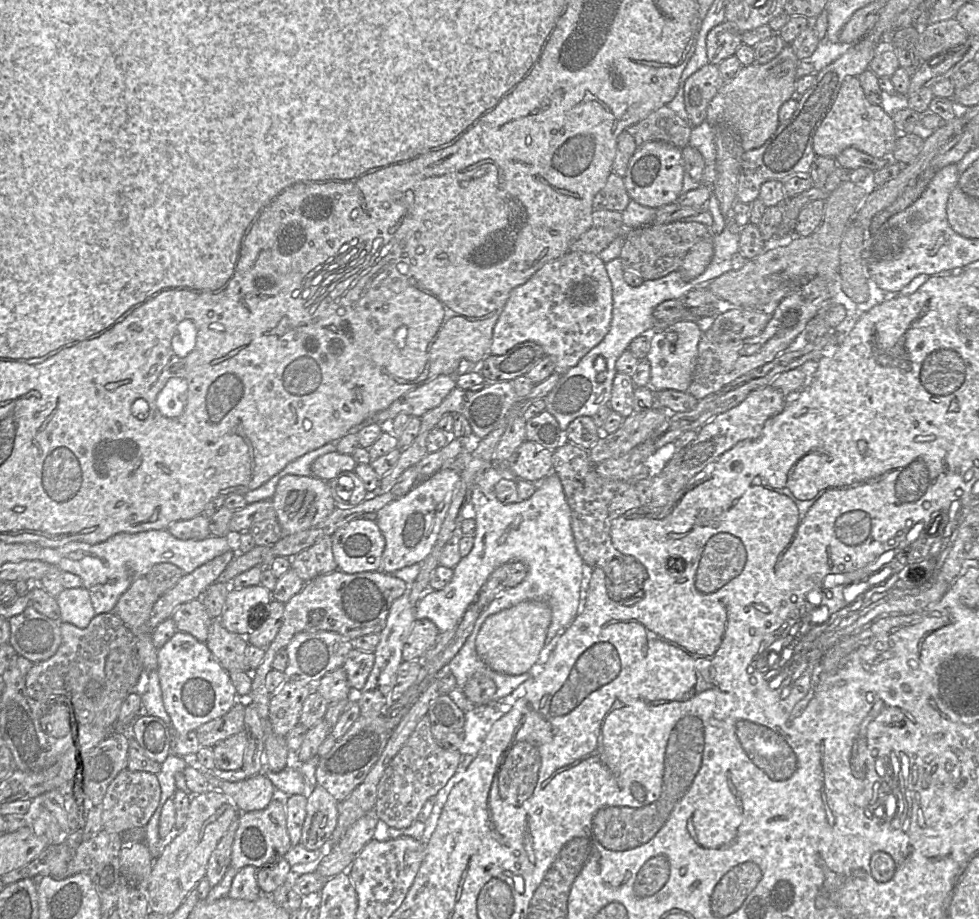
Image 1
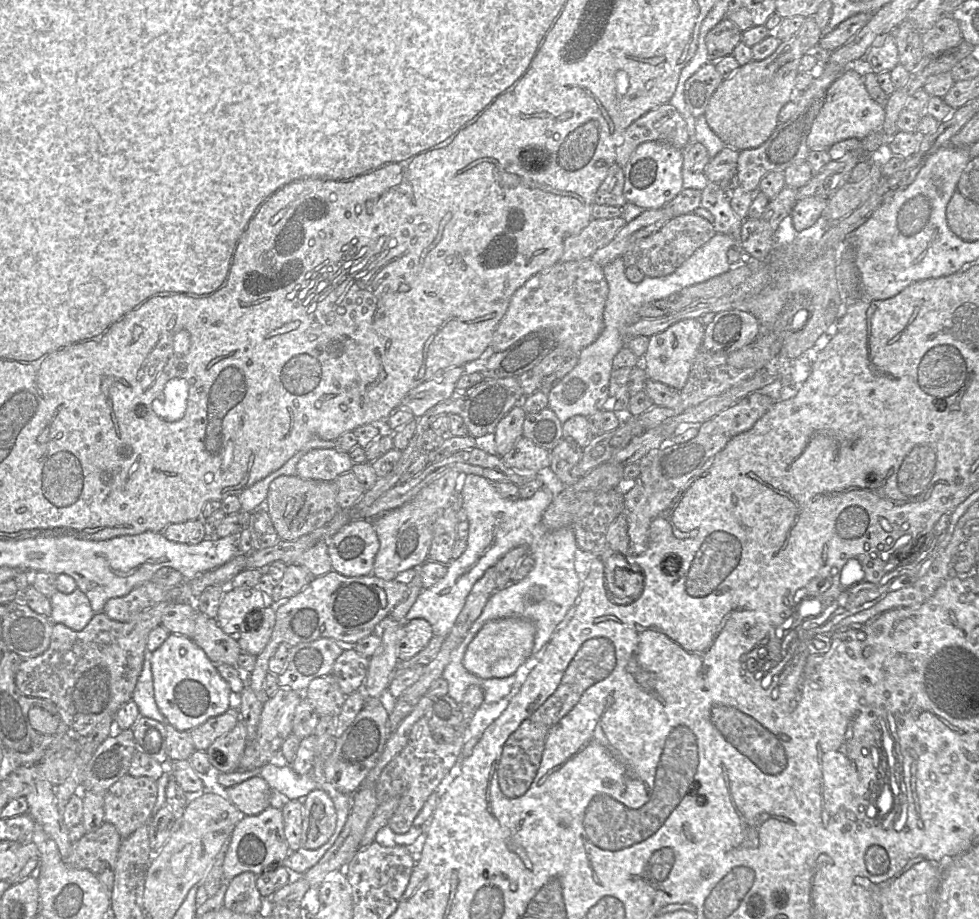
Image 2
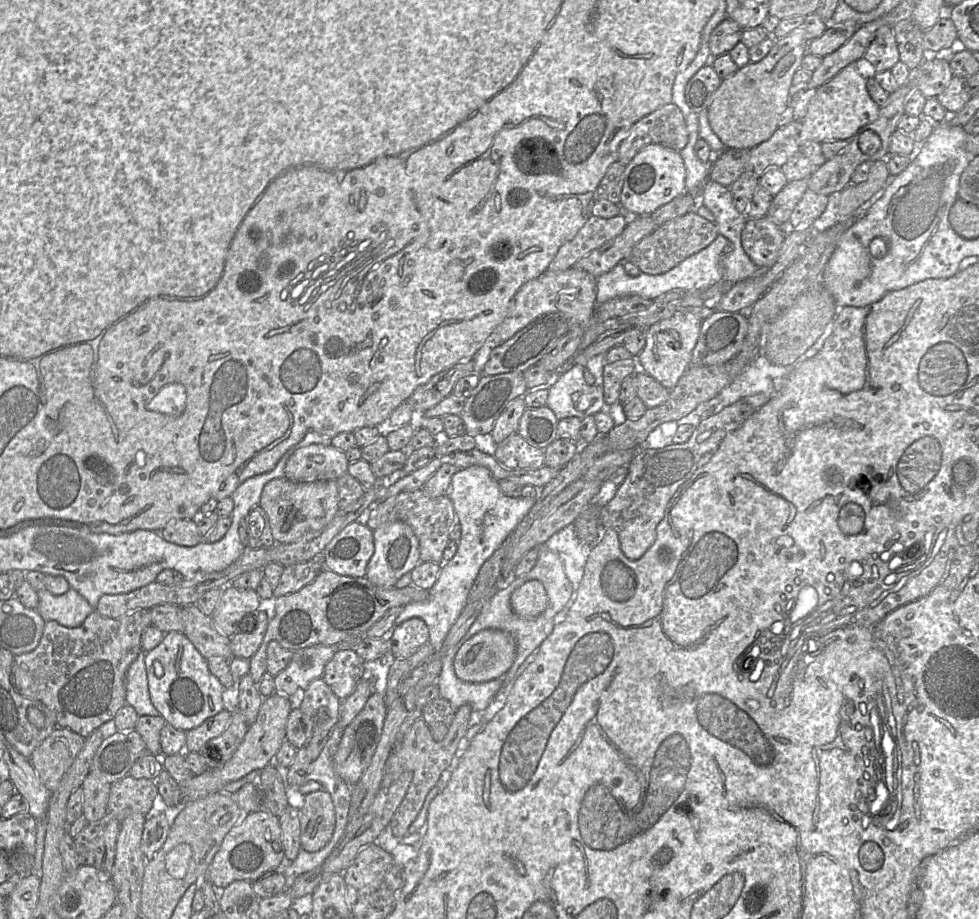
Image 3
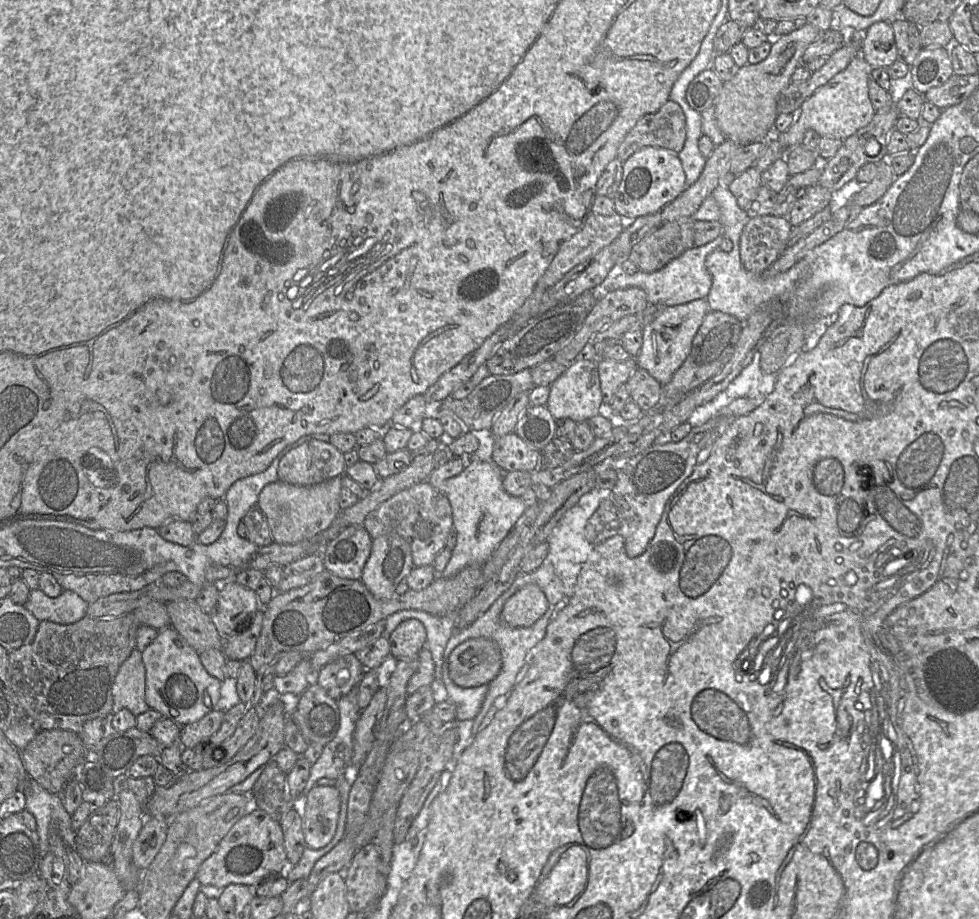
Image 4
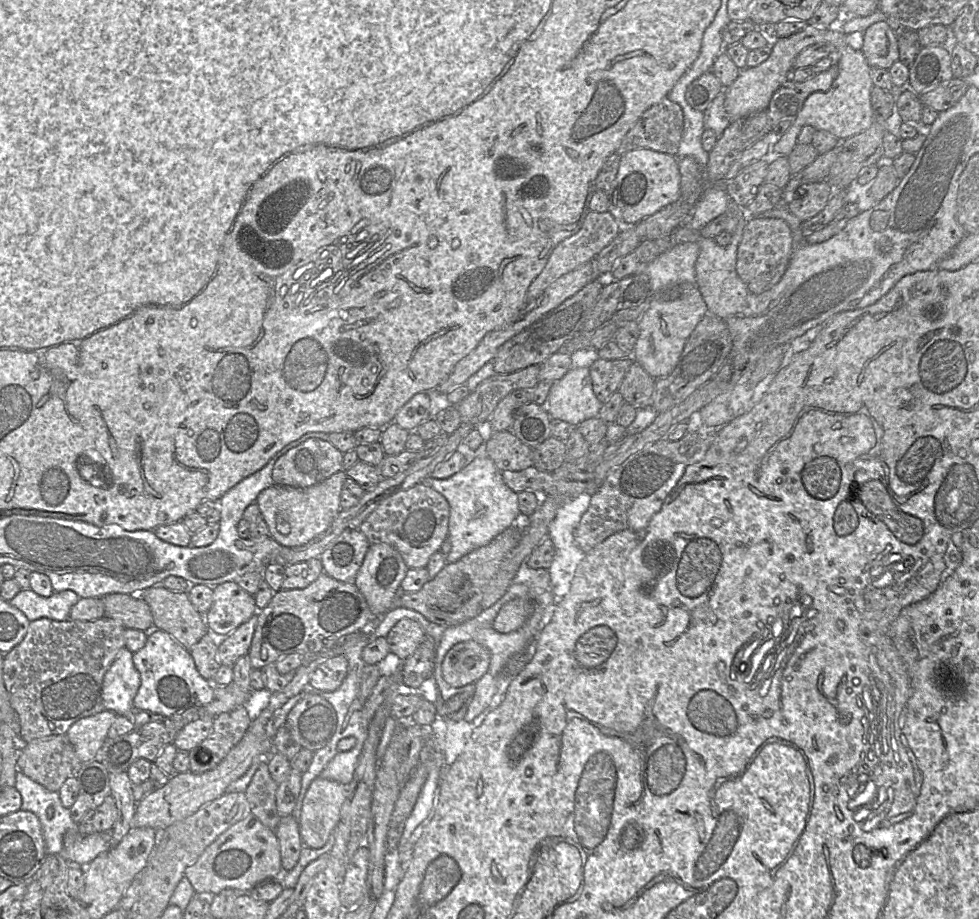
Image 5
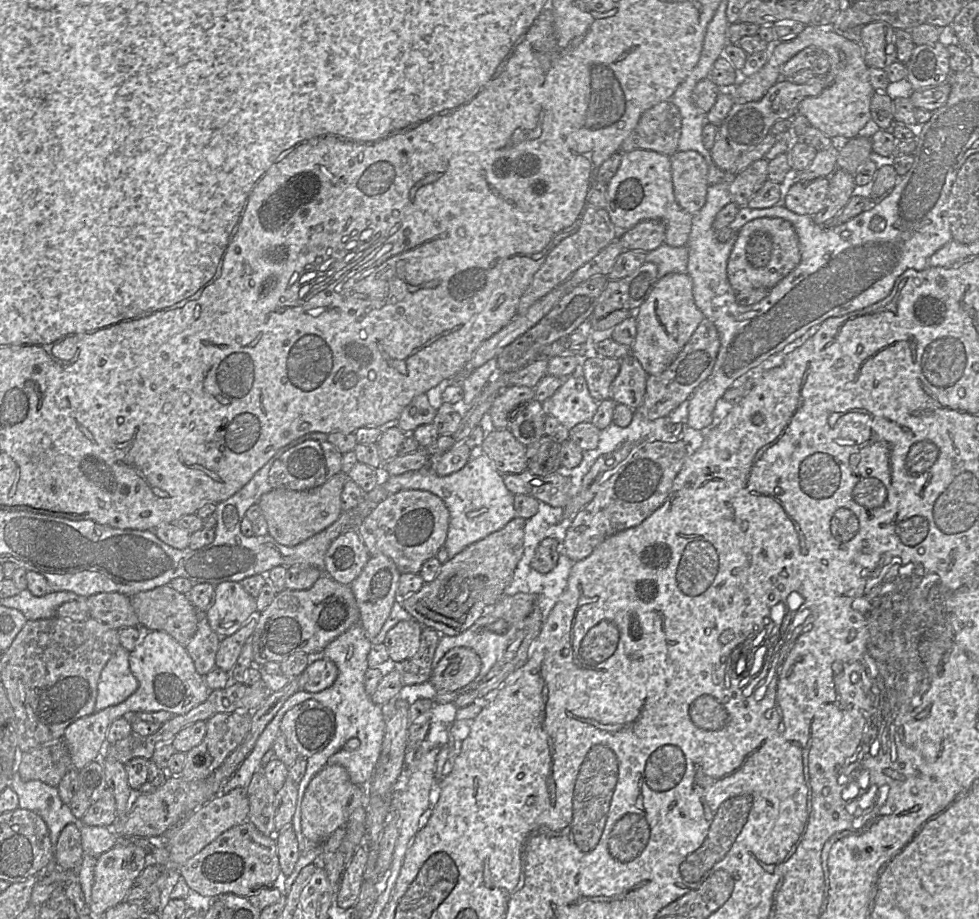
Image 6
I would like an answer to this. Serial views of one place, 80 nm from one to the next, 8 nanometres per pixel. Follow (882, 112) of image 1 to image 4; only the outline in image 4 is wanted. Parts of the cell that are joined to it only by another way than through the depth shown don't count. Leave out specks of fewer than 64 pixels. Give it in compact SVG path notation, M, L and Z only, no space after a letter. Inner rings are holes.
M857 55L843 71L819 87L802 103L799 118L780 134L780 140L786 150L802 145L804 134L809 129L816 131L821 137L845 140L865 127L876 113L868 95L869 79L870 66L862 55Z

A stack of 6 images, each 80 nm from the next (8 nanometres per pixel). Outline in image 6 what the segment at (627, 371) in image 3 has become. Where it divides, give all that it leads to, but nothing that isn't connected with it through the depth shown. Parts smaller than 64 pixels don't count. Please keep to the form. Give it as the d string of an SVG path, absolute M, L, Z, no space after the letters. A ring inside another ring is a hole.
M605 356L581 359L579 372L584 376L590 395L598 402L610 397L610 387L620 370L620 360Z

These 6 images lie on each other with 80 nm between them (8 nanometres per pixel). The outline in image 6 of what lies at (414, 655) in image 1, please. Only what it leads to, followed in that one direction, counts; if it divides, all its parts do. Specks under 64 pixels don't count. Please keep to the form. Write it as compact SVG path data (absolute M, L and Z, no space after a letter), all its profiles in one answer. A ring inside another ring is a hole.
M416 620L398 622L384 639L391 660L401 663L413 657L419 649L422 625Z

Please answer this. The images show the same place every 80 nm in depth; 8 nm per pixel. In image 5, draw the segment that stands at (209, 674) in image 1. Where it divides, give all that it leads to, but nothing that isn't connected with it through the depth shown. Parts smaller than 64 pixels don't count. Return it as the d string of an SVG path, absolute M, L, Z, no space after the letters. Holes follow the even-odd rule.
M163 630L148 632L145 646L133 653L133 663L141 676L133 701L136 711L160 714L172 722L190 723L199 719L199 710L214 699L215 685L199 674L190 652Z

